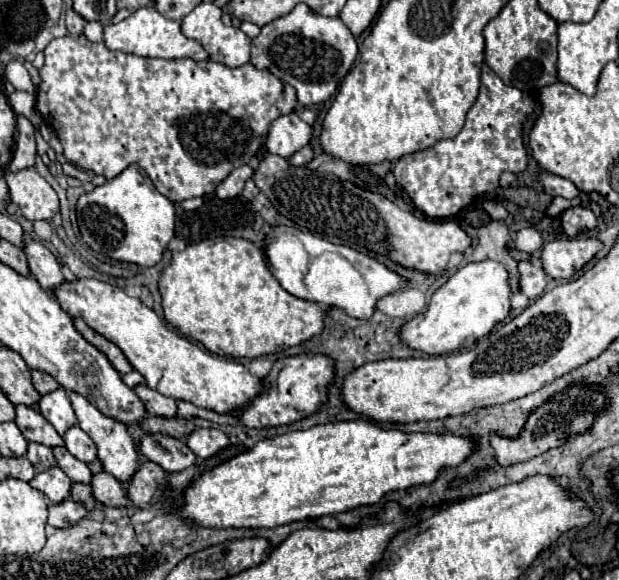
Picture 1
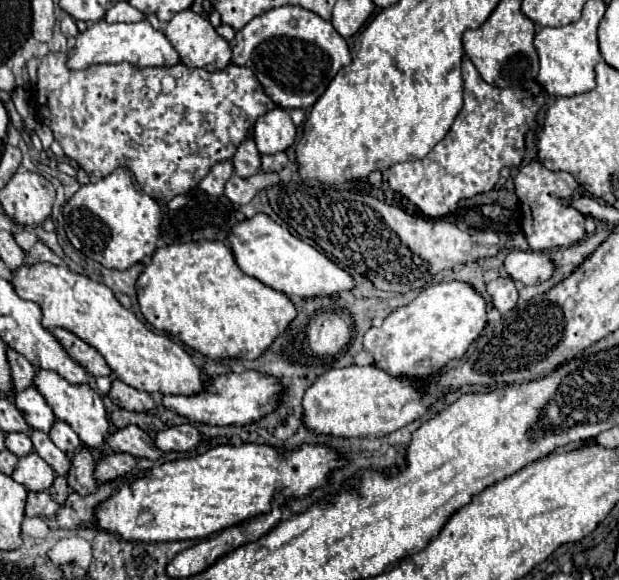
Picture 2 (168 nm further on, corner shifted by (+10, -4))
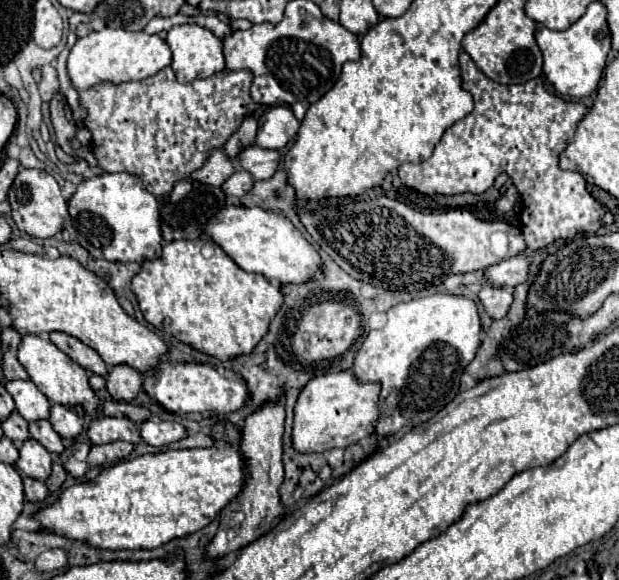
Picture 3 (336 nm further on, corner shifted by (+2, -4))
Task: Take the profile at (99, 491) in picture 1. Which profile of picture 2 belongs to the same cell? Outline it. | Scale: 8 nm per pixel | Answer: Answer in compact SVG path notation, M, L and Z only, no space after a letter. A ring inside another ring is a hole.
M82 445L82 449L78 449L70 461L70 471L66 475L68 485L80 493L80 495L88 495L96 489L96 479L94 479L94 457L90 453L88 447Z

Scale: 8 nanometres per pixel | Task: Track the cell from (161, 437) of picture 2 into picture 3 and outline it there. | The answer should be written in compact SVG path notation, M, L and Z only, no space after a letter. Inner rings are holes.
M152 419L142 423L140 435L148 445L154 445L154 447L162 447L162 445L168 445L168 443L174 443L174 441L180 441L180 439L188 437L184 425L180 425L176 421L156 423Z

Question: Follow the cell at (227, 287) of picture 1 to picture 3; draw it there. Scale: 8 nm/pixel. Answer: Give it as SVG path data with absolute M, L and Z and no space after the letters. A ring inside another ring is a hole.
M182 239L172 241L166 245L166 253L162 253L156 261L144 261L142 271L132 279L132 289L136 293L140 311L144 313L144 319L150 321L156 329L166 331L168 335L174 335L178 341L190 345L192 349L212 355L220 361L238 357L238 355L250 355L254 347L260 343L260 339L268 333L270 321L276 317L280 307L284 305L282 289L274 283L270 283L266 277L256 273L246 273L240 269L224 251L220 245L216 245L212 239Z

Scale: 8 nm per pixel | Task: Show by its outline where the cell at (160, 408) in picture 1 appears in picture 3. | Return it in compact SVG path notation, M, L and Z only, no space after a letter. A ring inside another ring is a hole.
M126 365L112 367L106 377L106 389L116 401L132 403L142 393L142 383L144 377Z

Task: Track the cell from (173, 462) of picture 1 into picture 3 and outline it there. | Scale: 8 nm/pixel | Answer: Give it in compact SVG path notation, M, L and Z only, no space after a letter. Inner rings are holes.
M100 417L90 423L88 437L94 445L126 441L132 445L144 443L140 437L138 427L130 419L114 419L114 417Z

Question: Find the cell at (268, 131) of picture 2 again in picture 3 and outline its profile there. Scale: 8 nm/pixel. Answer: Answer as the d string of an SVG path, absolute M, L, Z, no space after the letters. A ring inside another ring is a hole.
M272 107L260 121L256 145L262 149L282 149L296 137L298 127L300 121L294 117L290 107Z

